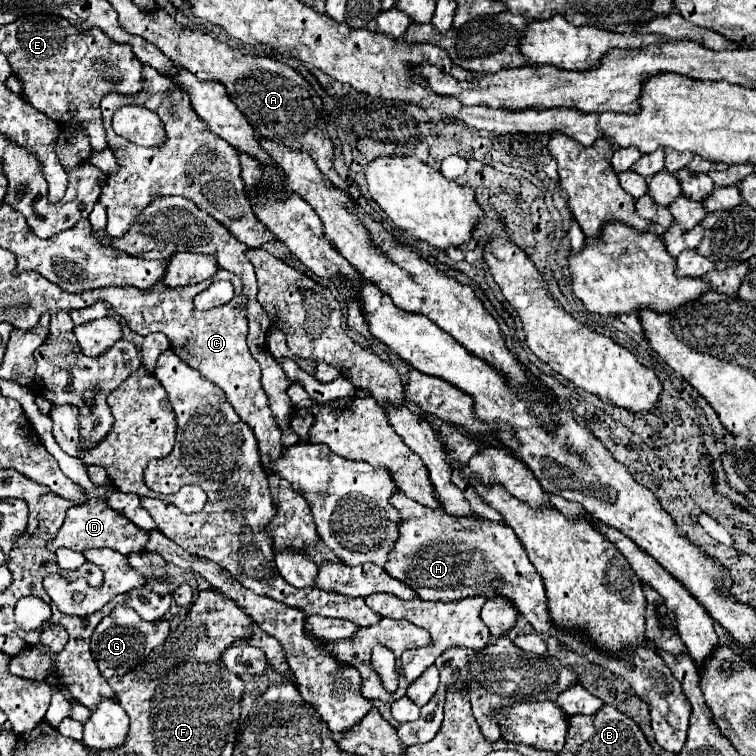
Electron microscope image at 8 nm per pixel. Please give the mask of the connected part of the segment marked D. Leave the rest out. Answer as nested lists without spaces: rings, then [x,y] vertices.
[[[90,498],[86,504],[74,506],[74,508],[68,510],[66,522],[58,530],[56,538],[48,542],[48,548],[52,552],[56,552],[62,546],[66,546],[70,550],[78,550],[78,552],[84,552],[88,548],[112,548],[112,550],[128,556],[132,552],[144,550],[148,538],[150,538],[148,532],[136,528],[130,520],[126,520],[124,516],[120,516],[118,512],[114,512],[108,506],[108,500],[106,498]]]

